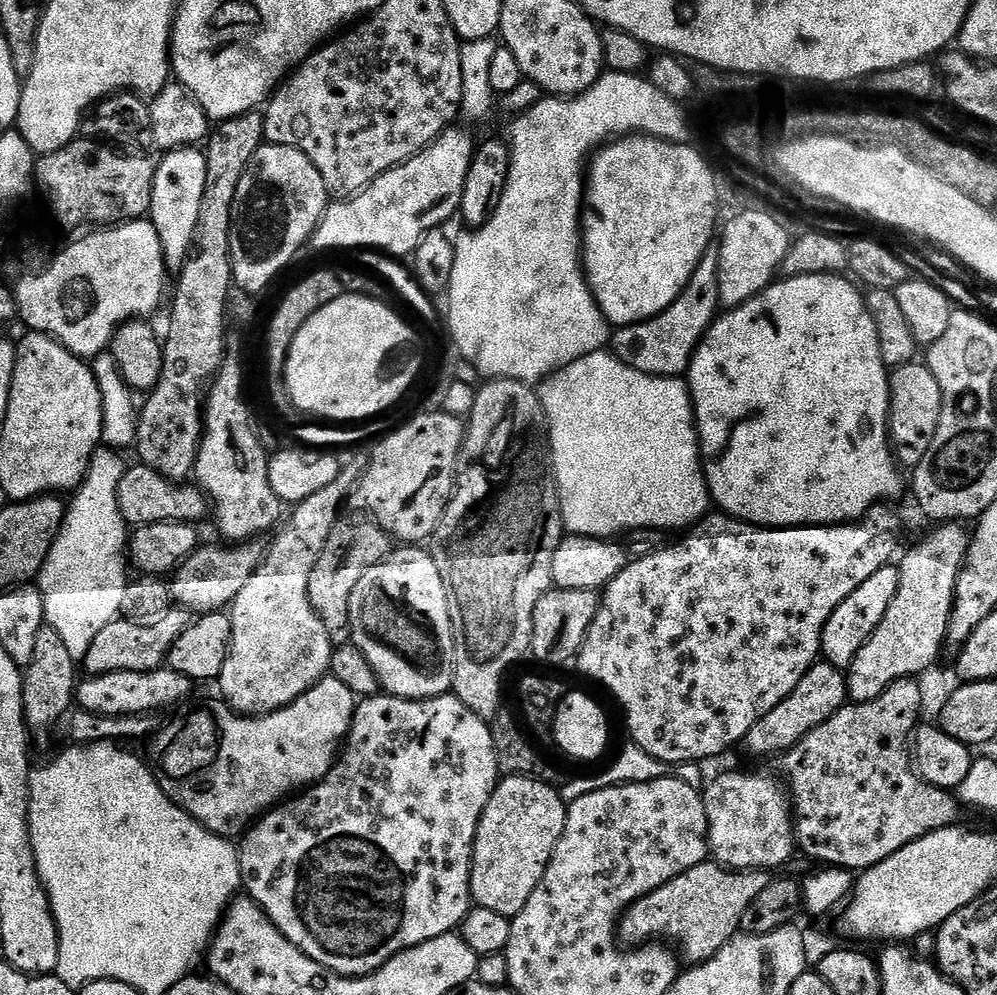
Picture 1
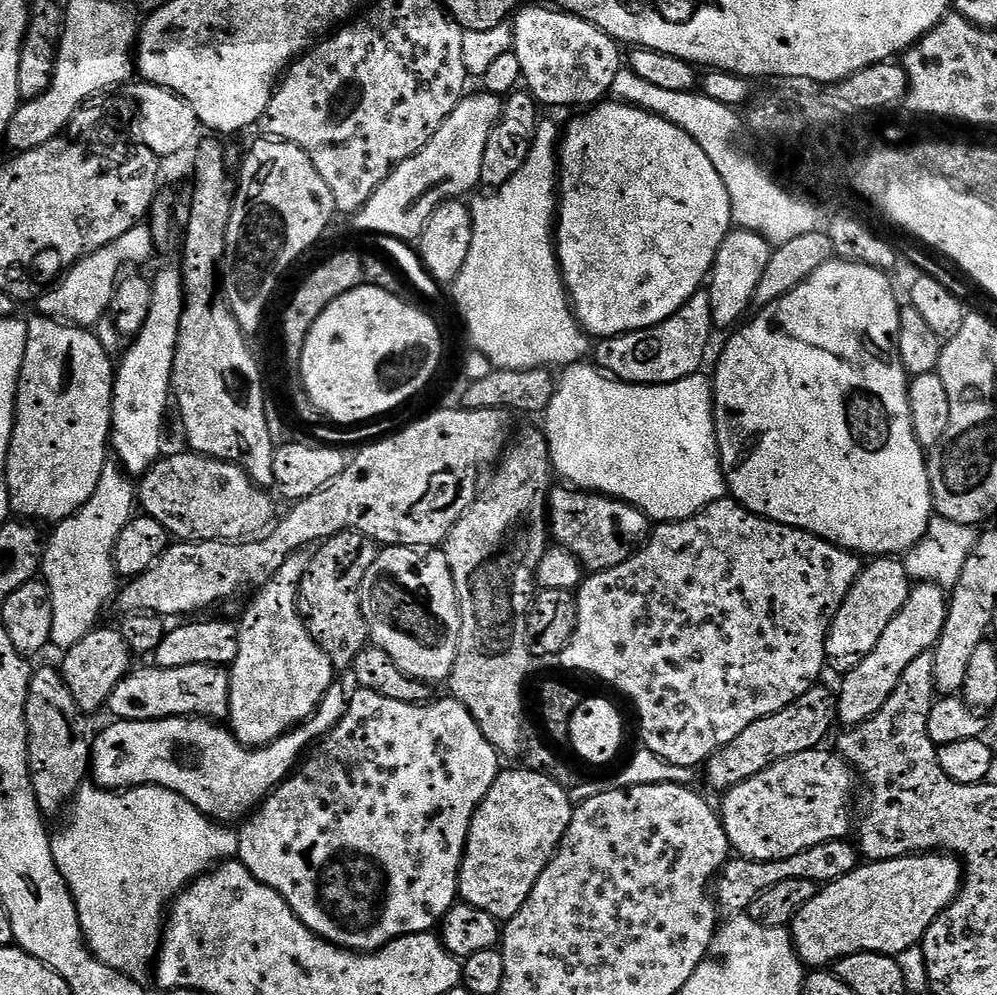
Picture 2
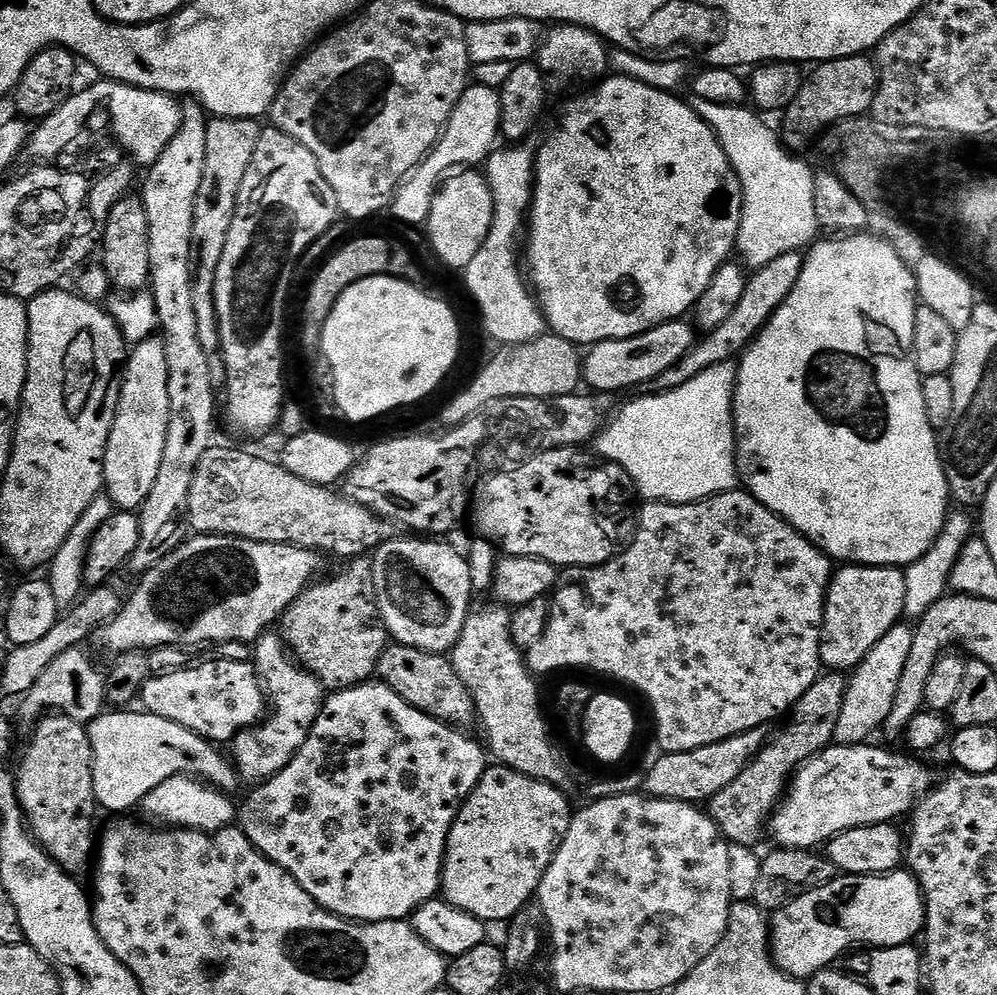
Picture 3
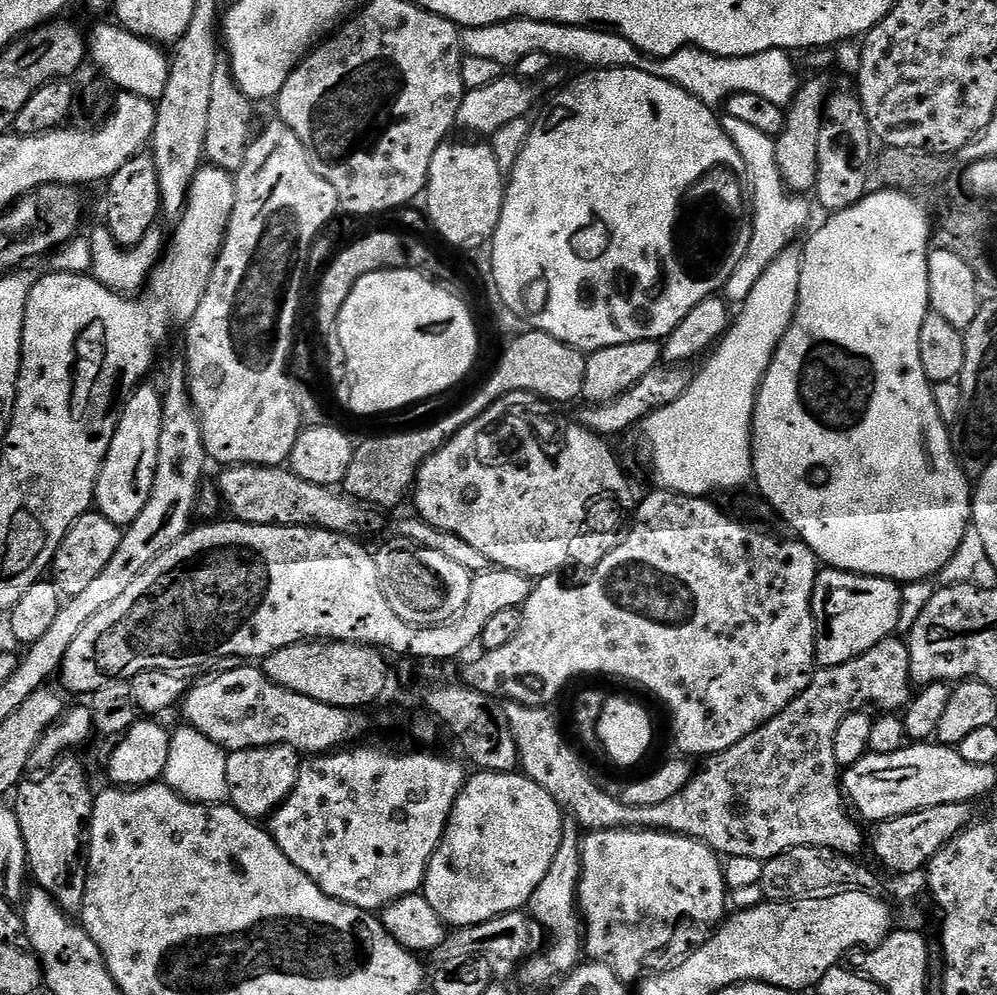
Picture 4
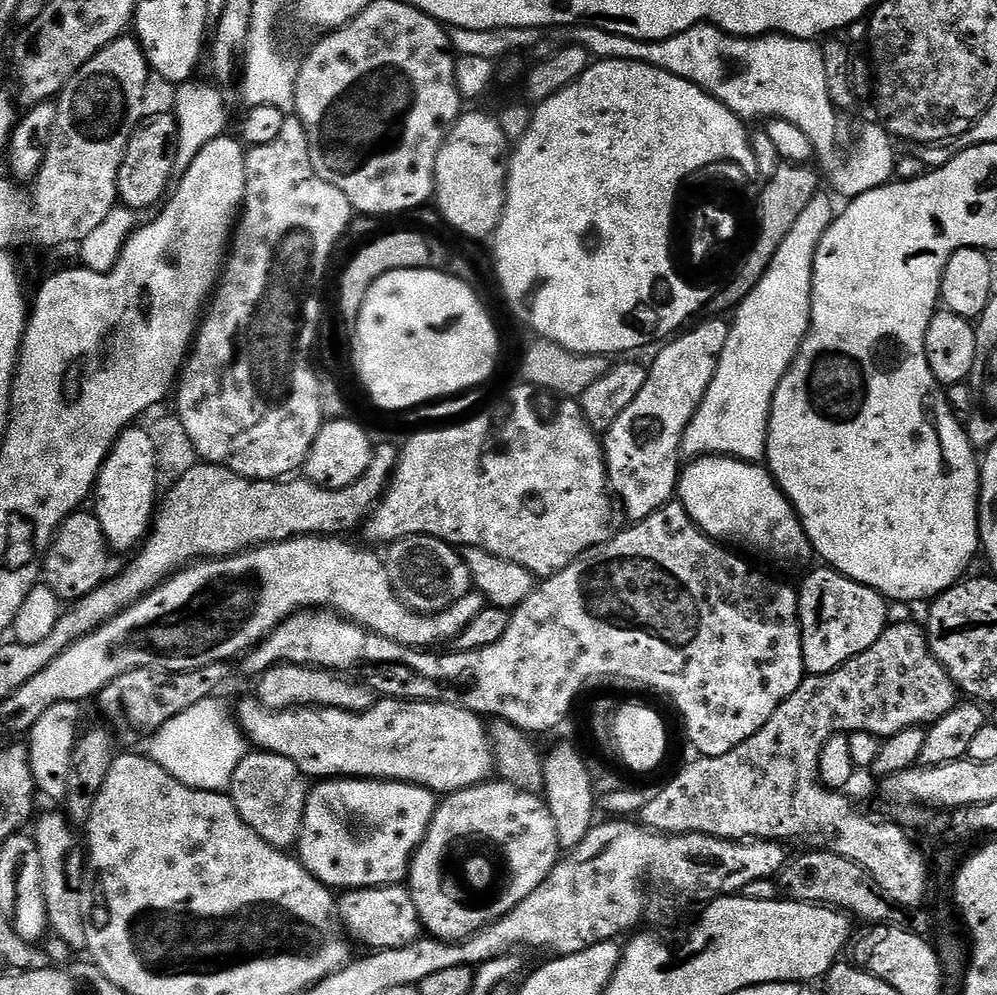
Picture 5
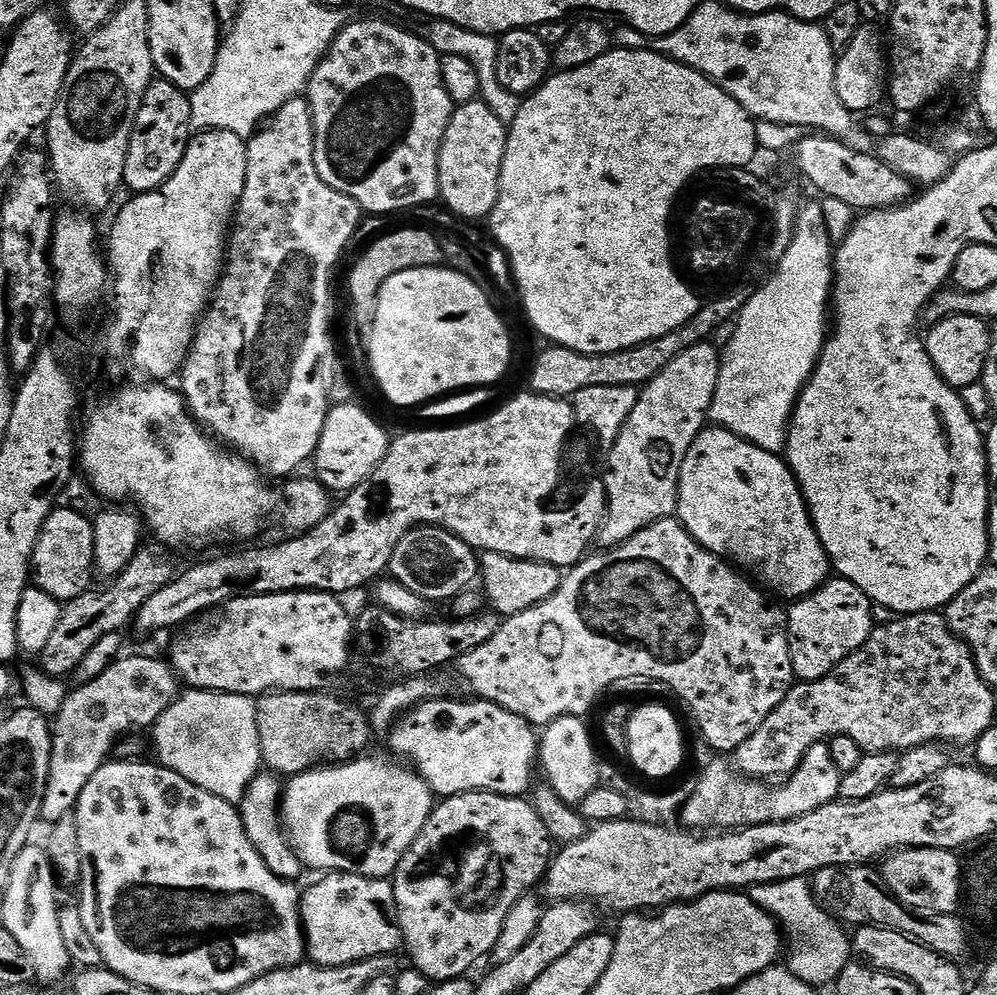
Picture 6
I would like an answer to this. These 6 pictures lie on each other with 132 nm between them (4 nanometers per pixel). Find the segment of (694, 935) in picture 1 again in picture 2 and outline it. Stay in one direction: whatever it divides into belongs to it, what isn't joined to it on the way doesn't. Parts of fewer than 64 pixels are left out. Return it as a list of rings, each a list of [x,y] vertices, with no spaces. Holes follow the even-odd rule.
[[[847,839],[822,842],[818,846],[810,846],[790,858],[777,860],[745,860],[729,859],[720,869],[714,881],[714,895],[721,909],[728,914],[744,914],[751,909],[752,903],[761,892],[770,890],[770,886],[778,886],[778,882],[787,880],[813,880],[817,886],[828,884],[831,880],[850,874],[858,866],[858,848],[855,843],[848,844]]]

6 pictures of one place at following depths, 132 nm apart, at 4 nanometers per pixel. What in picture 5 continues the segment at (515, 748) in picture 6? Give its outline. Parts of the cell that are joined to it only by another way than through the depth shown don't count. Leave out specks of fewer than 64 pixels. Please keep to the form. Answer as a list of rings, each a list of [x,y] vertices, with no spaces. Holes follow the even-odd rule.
[[[255,698],[244,700],[234,708],[234,719],[241,732],[262,752],[290,758],[305,778],[355,778],[358,780],[401,780],[417,784],[437,794],[460,792],[483,784],[493,775],[492,746],[488,742],[485,721],[462,706],[437,700],[397,700],[380,698],[364,712],[347,712],[341,708],[289,706],[279,710],[261,708]]]

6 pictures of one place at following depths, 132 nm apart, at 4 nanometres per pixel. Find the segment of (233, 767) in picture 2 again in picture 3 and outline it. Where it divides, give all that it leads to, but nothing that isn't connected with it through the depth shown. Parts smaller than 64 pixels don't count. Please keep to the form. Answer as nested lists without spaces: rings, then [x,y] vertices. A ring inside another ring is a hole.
[[[105,710],[88,728],[92,743],[93,765],[104,767],[102,808],[108,812],[128,814],[155,788],[175,776],[191,776],[207,782],[217,790],[232,790],[238,784],[238,773],[229,757],[224,756],[211,740],[203,740],[194,730],[170,722],[170,718],[137,710]]]

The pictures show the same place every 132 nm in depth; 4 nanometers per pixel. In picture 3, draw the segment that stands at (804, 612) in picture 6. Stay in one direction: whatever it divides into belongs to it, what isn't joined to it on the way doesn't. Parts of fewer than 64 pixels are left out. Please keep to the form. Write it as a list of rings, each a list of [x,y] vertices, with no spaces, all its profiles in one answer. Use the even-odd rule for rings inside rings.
[[[849,564],[841,567],[828,582],[828,595],[824,598],[824,625],[820,631],[820,662],[825,669],[836,674],[855,670],[857,666],[882,642],[882,638],[904,616],[906,578],[898,568],[870,568],[866,564]]]

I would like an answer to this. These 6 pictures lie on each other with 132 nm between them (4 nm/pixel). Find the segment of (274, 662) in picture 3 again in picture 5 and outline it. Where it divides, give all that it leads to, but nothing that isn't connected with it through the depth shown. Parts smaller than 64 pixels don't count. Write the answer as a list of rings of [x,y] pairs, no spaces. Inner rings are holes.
[[[259,750],[249,751],[238,762],[238,770],[234,770],[230,795],[238,814],[270,846],[288,850],[300,836],[300,827],[304,817],[304,807],[308,797],[309,781],[290,762],[290,758],[282,758],[273,752]]]

